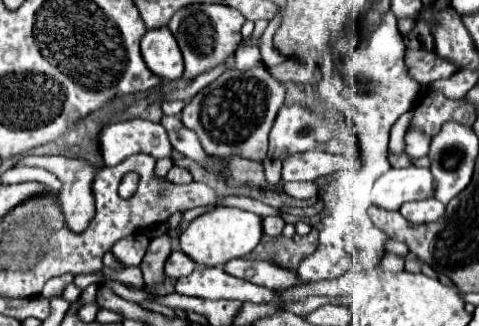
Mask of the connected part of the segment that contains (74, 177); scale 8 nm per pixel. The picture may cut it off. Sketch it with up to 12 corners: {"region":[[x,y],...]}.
{"region":[[27,156],[59,176],[59,208],[79,234],[95,216],[97,168],[65,156]]}

